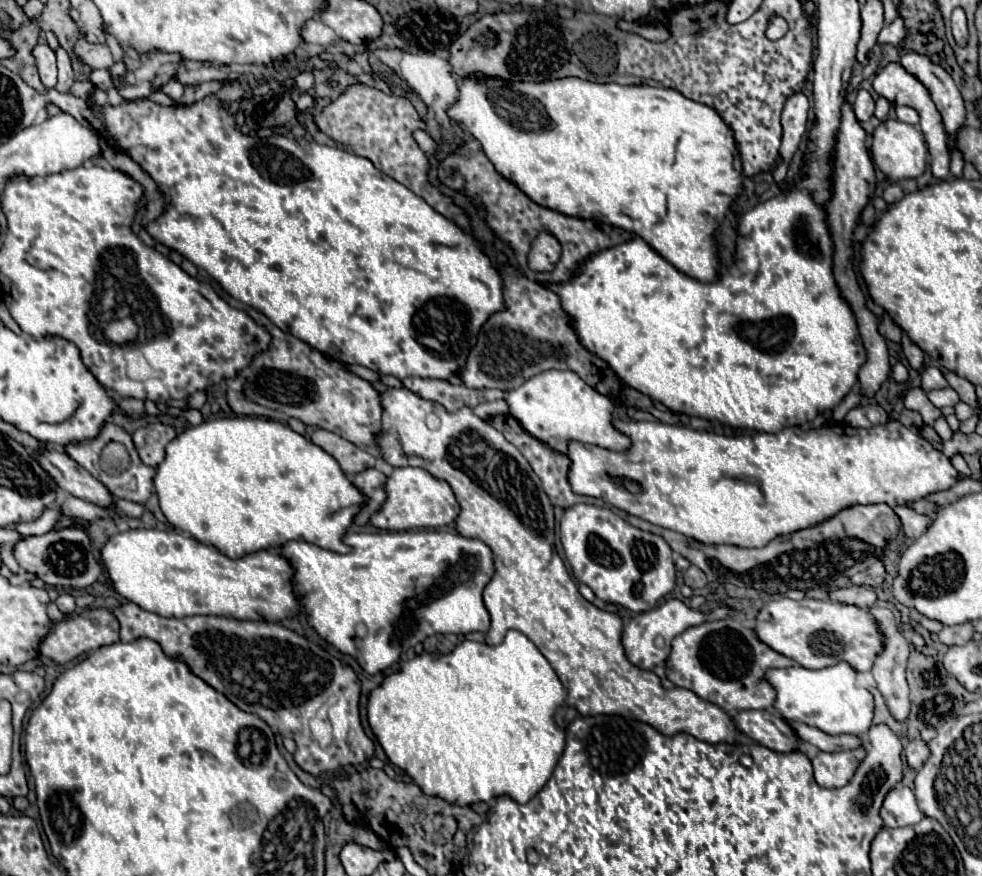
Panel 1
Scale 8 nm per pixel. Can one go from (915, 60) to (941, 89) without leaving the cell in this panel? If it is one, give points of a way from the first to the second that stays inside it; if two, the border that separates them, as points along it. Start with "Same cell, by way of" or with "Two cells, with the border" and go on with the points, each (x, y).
Same cell, by way of (927, 76)

